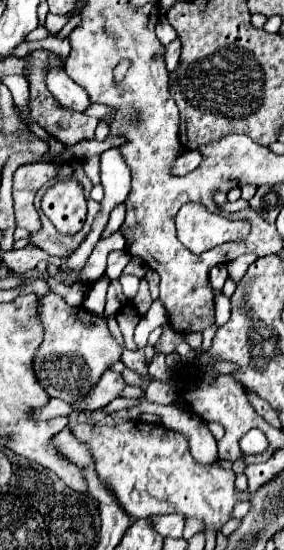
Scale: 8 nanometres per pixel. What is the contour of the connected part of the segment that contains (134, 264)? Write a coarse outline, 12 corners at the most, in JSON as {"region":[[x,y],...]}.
{"region":[[132,256],[122,274],[144,278],[148,266]]}

